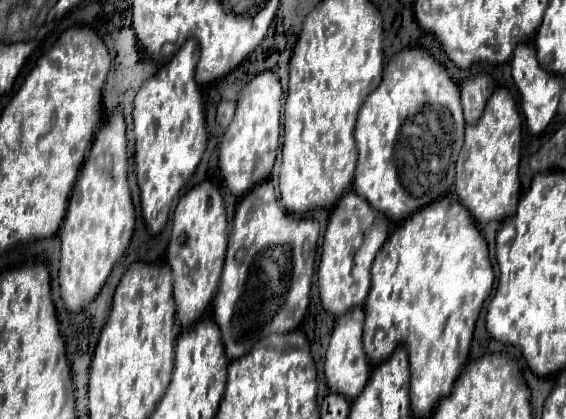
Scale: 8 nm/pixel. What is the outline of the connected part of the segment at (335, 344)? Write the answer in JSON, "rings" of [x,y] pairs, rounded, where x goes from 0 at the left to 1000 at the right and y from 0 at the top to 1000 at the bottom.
{"rings":[[[629,733],[604,757],[594,761],[587,804],[583,804],[583,828],[576,838],[576,866],[572,866],[572,890],[576,890],[576,914],[587,938],[608,943],[615,957],[625,957],[650,900],[654,900],[654,871],[647,866],[647,847],[640,838],[640,776],[643,776],[643,737]]]}

